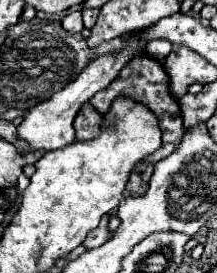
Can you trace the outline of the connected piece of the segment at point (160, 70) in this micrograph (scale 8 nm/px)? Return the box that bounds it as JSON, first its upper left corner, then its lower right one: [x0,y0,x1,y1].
[89,52,185,172]

